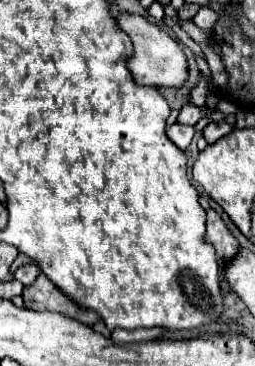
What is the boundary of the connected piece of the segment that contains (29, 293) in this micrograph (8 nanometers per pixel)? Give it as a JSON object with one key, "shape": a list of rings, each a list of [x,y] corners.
{"shape":[[[42,273],[36,277],[36,281],[32,285],[24,287],[22,299],[24,299],[24,305],[34,311],[58,311],[84,325],[94,325],[96,321],[100,321],[100,317],[94,311],[82,311],[72,299],[62,295],[50,283],[50,279],[46,279],[46,275],[42,275]]]}

